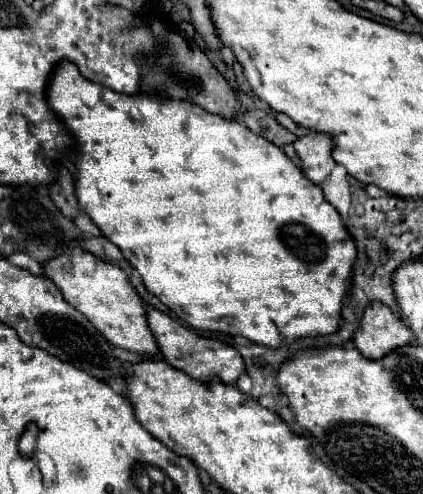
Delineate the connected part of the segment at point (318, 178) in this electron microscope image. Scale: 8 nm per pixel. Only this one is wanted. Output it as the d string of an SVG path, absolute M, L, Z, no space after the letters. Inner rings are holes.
M313 131L313 133L305 135L305 137L299 137L293 143L293 147L295 147L297 155L299 155L303 175L311 183L321 185L335 167L335 161L331 157L333 143L331 143L329 135Z

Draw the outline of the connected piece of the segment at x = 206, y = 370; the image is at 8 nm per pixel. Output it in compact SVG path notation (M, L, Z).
M149 307L147 311L147 323L149 329L157 341L157 347L161 351L161 357L175 369L185 371L187 375L207 381L213 377L219 377L221 381L233 385L237 381L237 377L243 373L243 359L241 355L227 343L219 341L219 339L209 339L209 337L201 337L197 335L193 329L189 329L187 325L183 325L177 319L171 319L167 313L157 311L153 307Z

